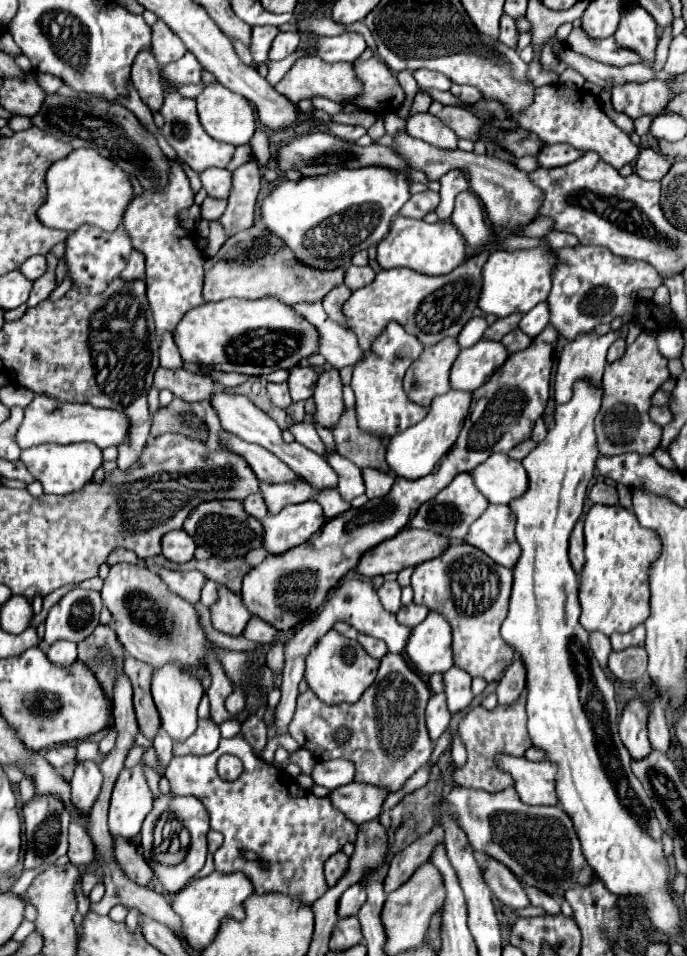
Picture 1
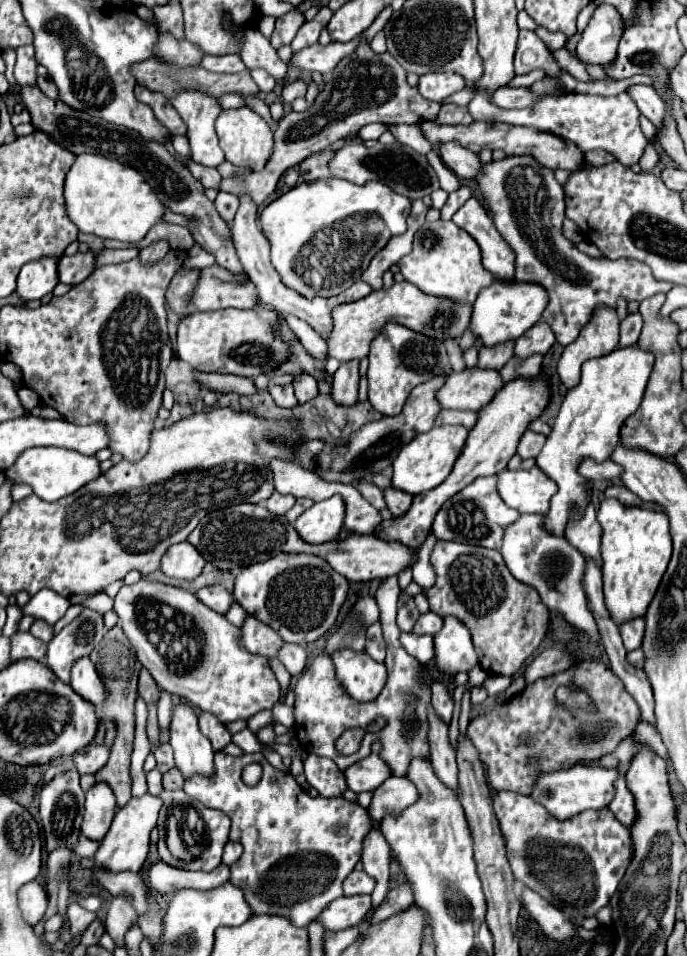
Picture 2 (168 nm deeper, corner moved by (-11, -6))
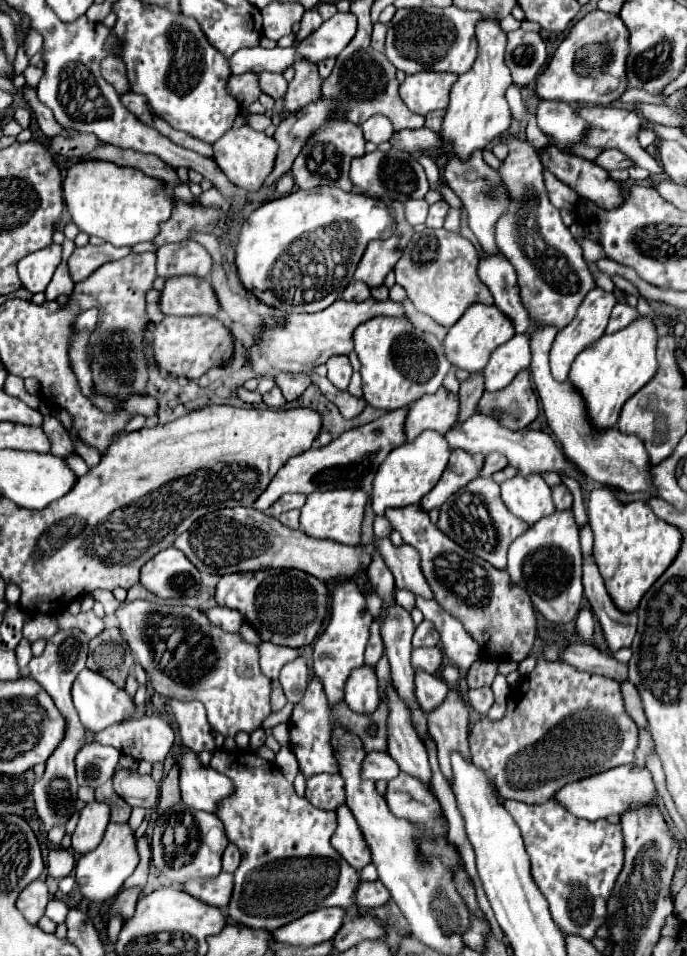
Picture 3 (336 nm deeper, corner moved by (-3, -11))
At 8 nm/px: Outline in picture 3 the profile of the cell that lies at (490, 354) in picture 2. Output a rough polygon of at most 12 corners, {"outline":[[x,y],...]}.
{"outline":[[479,373],[461,383],[459,417],[465,421],[477,413],[483,395]]}

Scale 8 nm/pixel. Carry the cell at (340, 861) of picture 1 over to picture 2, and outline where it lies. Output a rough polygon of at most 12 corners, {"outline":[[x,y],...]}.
{"outline":[[363,870],[343,880],[345,896],[371,894],[375,880]]}

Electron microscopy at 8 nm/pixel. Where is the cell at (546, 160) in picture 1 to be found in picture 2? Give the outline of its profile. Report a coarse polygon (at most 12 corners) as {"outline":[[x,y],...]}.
{"outline":[[603,150],[583,152],[587,166],[601,166],[603,162],[613,162],[611,154]]}

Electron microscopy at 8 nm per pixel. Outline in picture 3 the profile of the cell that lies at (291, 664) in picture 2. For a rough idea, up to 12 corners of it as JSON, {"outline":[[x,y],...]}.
{"outline":[[299,657],[283,667],[279,681],[287,701],[299,703],[309,669]]}

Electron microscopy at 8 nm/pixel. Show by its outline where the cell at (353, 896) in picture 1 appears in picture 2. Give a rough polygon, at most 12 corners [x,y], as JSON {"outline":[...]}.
{"outline":[[341,896],[319,922],[331,930],[357,926],[371,912],[371,896]]}

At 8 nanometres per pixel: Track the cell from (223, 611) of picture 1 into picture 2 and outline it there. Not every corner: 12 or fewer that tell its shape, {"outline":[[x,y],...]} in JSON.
{"outline":[[247,616],[241,642],[251,654],[277,656],[283,640],[271,626]]}

